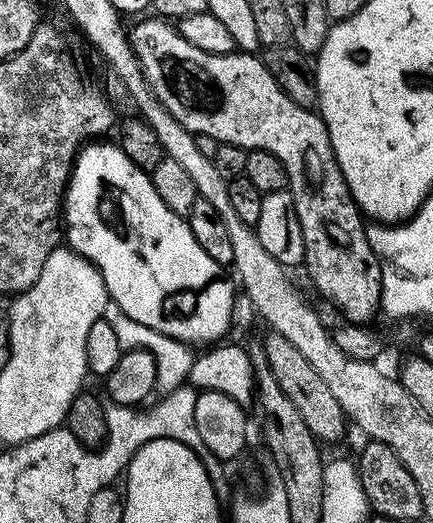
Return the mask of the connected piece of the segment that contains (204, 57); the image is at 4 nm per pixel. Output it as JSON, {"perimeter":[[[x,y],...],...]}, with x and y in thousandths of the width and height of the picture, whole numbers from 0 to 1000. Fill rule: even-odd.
{"perimeter":[[[374,34],[353,36],[323,40],[296,61],[300,86],[349,180],[436,252],[487,260],[506,275],[543,275],[570,287],[619,287],[647,302],[656,333],[665,333],[661,356],[684,394],[684,417],[693,417],[693,447],[702,447],[702,514],[716,526],[727,554],[764,574],[799,602],[806,618],[852,621],[855,610],[878,597],[887,505],[850,463],[836,403],[804,363],[804,348],[794,348],[794,333],[785,333],[785,317],[741,220],[732,212],[684,203],[684,195],[674,195],[674,187],[647,172],[594,105],[557,96],[517,103],[473,99],[425,75],[400,44]]]}

